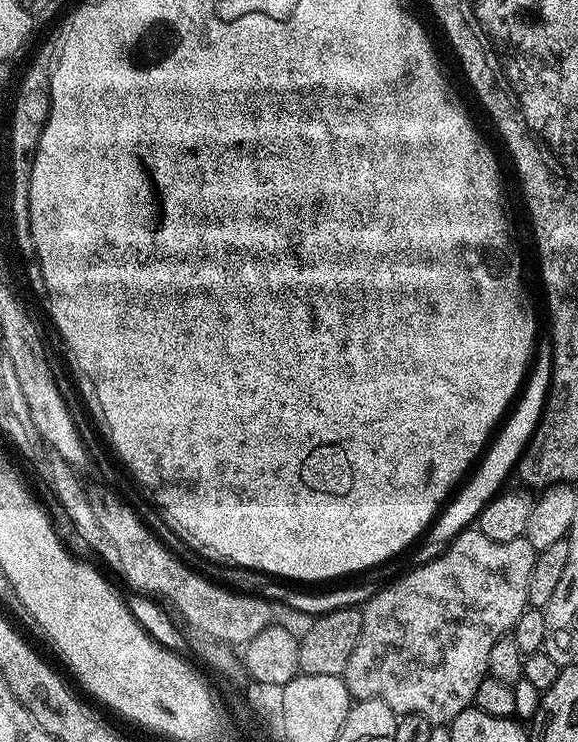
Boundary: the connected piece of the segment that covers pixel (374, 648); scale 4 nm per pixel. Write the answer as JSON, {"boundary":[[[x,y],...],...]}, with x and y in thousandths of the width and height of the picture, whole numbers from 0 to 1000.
{"boundary":[[[817,709],[798,717],[794,722],[787,722],[780,733],[773,735],[754,753],[721,759],[718,761],[721,765],[715,771],[689,778],[680,787],[668,788],[659,798],[657,794],[645,796],[637,813],[628,815],[626,854],[593,908],[595,923],[600,925],[606,937],[616,943],[664,943],[668,951],[675,951],[675,957],[682,957],[692,965],[721,960],[723,964],[734,964],[754,978],[773,977],[787,965],[799,962],[799,957],[818,953],[827,935],[827,919],[834,919],[844,910],[848,876],[855,872],[855,865],[862,865],[862,860],[881,856],[907,821],[915,818],[917,774],[924,768],[929,743],[931,740],[924,736],[917,736],[917,730],[910,725],[889,730],[855,730],[848,725],[841,725],[841,720],[834,720],[829,710]]]}

